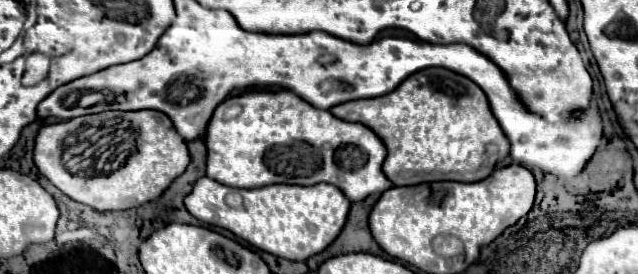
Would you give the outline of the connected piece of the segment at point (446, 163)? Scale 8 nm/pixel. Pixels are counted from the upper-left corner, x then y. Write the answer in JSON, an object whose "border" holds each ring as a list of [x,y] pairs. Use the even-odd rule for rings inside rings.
{"border":[[[442,67],[422,69],[388,95],[346,101],[330,113],[342,121],[362,123],[380,137],[388,151],[382,171],[398,187],[430,181],[482,181],[510,151],[510,141],[492,115],[484,91],[468,77]]]}

